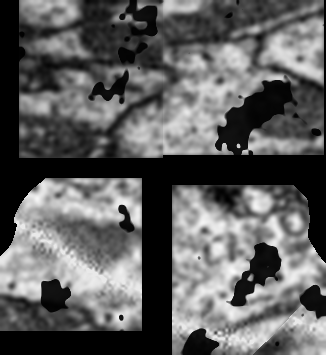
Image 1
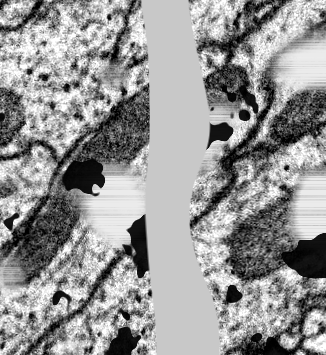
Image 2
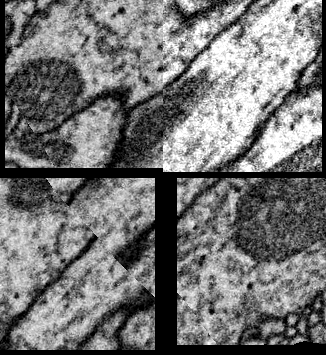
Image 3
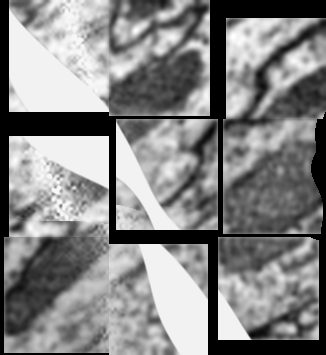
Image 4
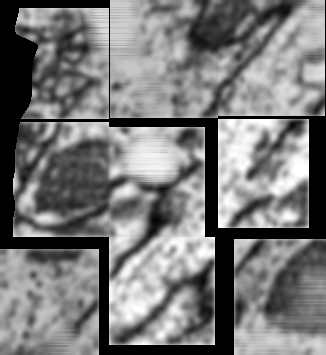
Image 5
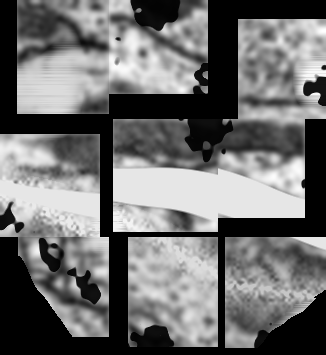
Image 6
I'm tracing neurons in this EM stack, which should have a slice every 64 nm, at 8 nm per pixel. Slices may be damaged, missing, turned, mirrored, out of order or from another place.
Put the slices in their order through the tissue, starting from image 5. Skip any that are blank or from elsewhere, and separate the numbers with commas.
5, 3, 6, 4, 2, 1

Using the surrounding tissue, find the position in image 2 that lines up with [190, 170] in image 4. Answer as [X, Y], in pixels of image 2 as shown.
[230, 183]

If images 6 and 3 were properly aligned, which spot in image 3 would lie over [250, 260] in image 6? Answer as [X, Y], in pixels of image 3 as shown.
[66, 125]

